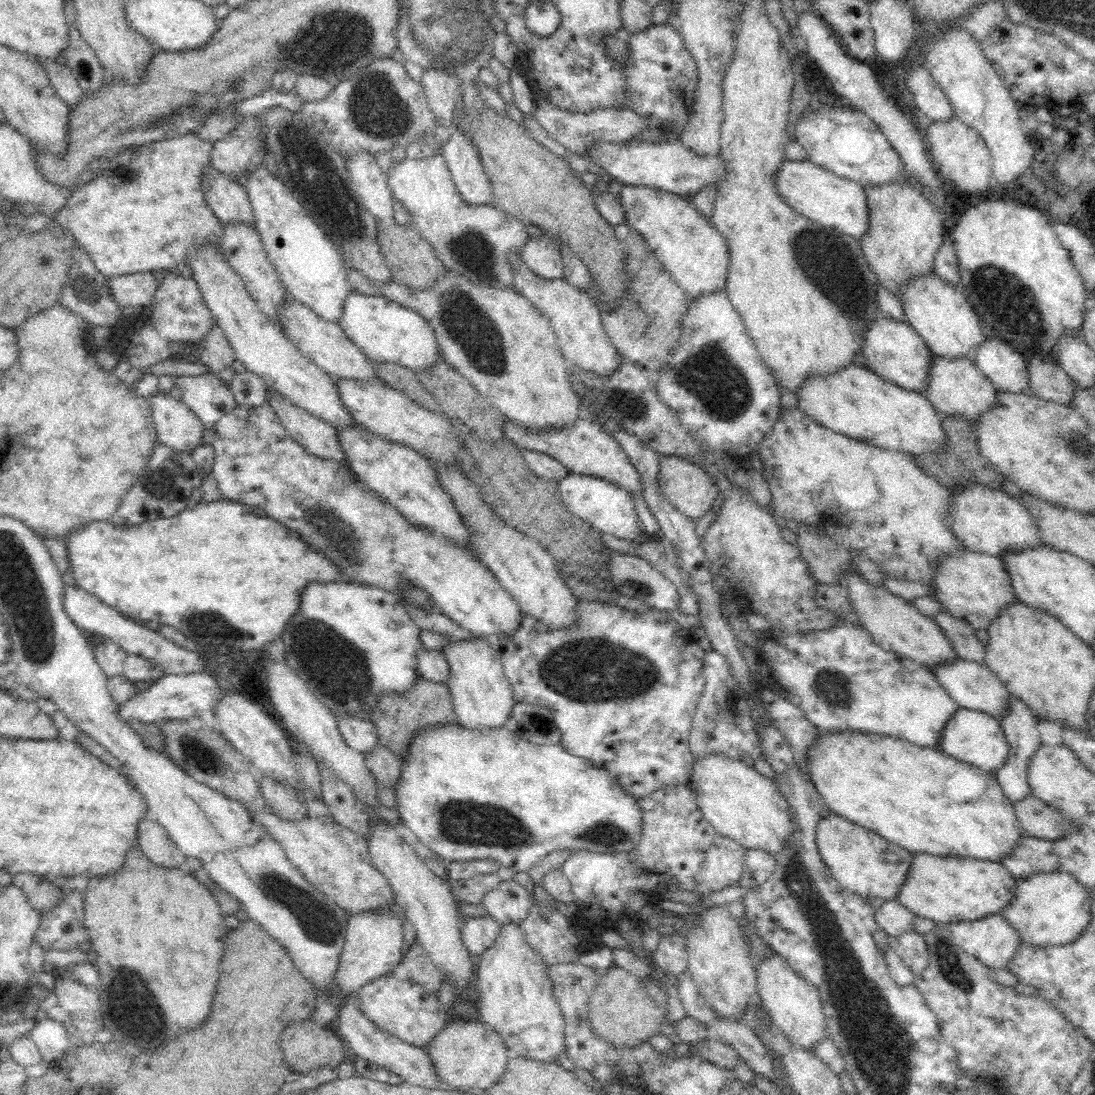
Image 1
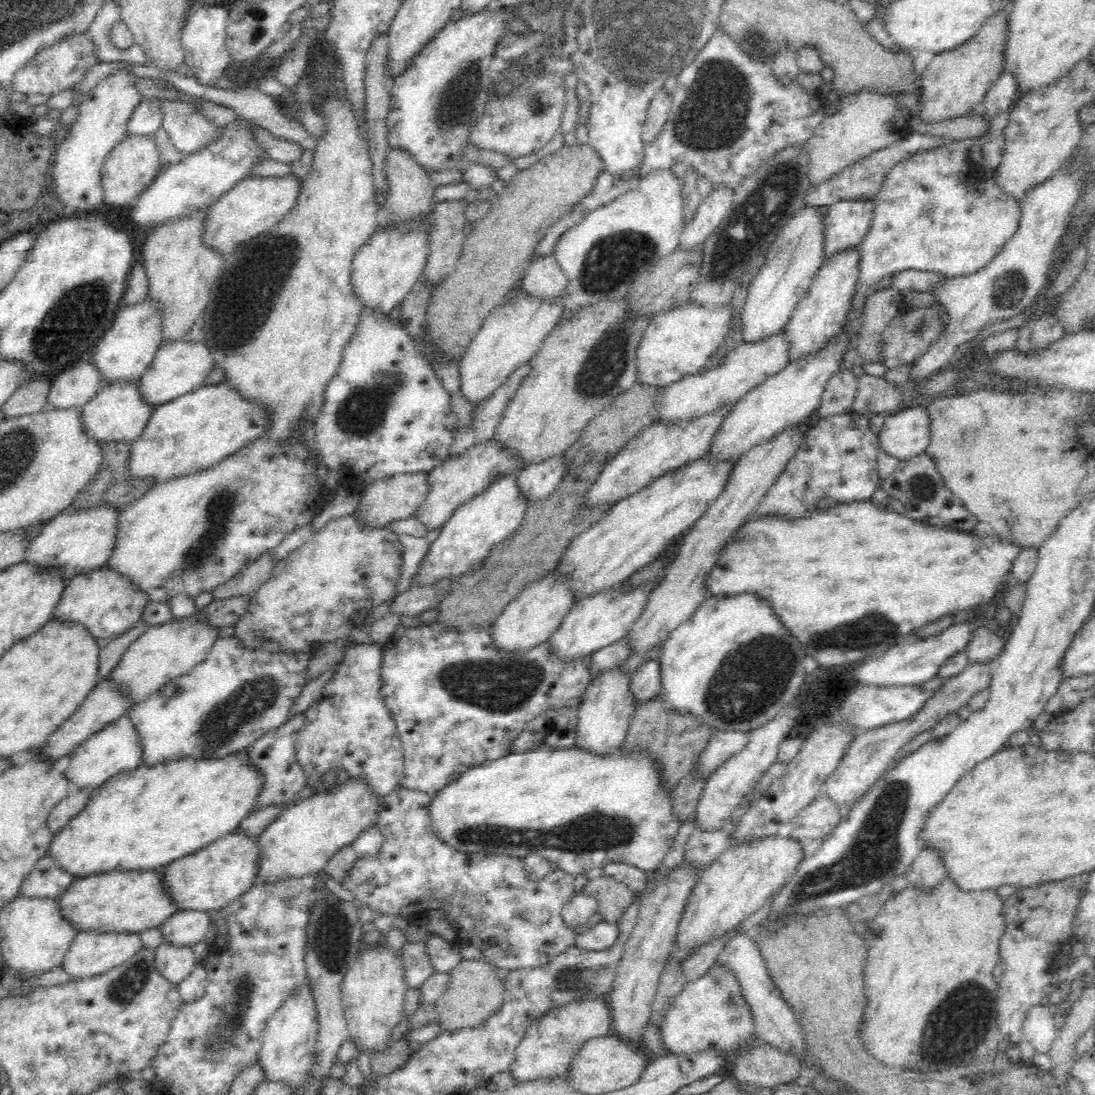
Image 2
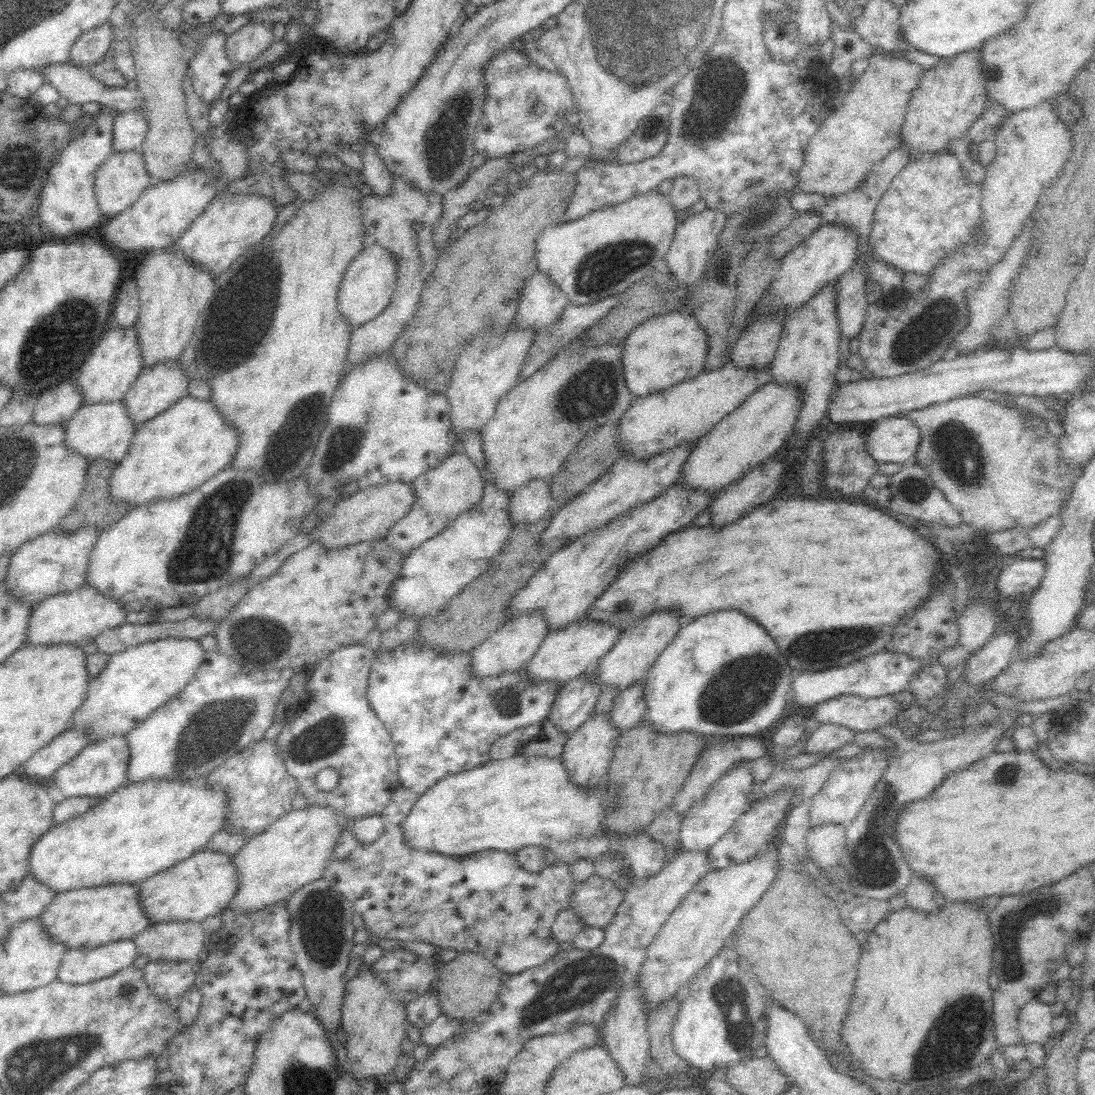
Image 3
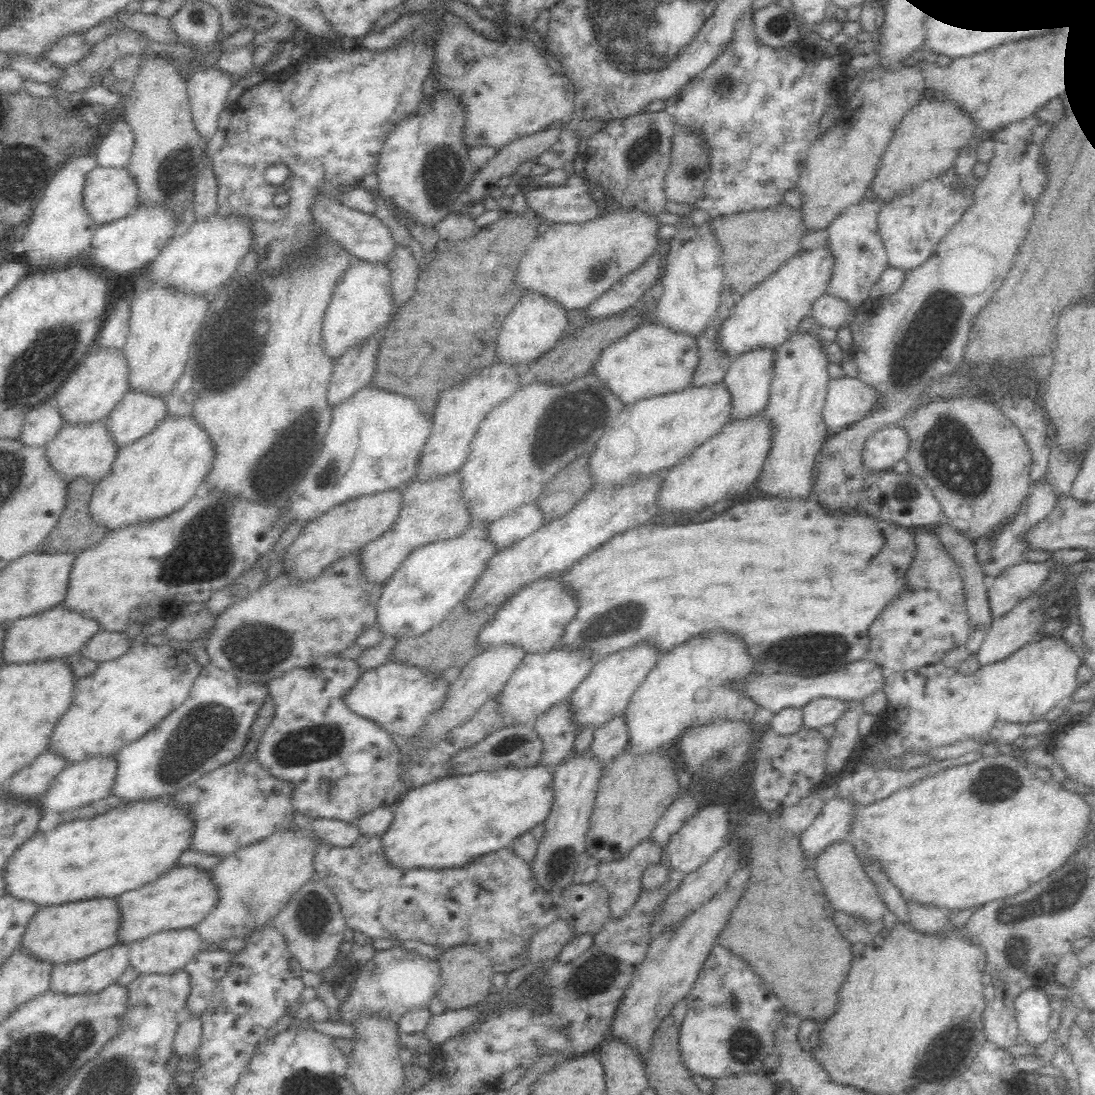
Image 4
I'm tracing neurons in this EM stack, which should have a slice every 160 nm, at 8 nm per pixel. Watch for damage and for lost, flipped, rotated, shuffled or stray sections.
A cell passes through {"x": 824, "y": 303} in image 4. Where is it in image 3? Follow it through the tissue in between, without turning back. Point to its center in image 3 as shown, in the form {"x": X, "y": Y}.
{"x": 932, "y": 211}

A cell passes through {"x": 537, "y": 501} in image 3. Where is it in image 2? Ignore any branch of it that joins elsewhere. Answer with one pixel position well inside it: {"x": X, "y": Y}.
{"x": 538, "y": 480}

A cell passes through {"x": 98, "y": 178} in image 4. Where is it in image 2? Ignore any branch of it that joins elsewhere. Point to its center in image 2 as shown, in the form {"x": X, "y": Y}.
{"x": 135, "y": 163}

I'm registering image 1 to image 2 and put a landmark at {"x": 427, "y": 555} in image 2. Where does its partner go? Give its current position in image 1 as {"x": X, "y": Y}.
{"x": 667, "y": 555}

